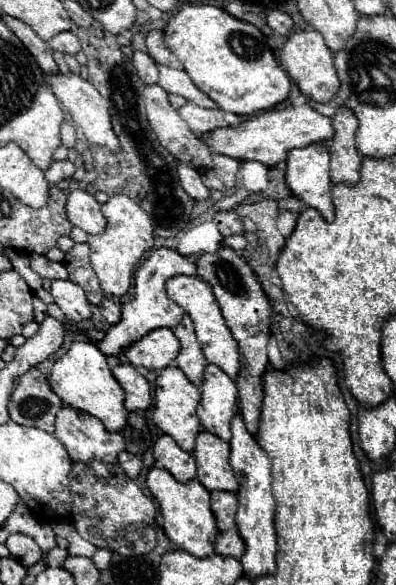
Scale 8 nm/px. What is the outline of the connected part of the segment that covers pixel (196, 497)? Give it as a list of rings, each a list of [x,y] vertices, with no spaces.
[[[152,467],[146,477],[147,488],[158,501],[159,512],[163,519],[162,528],[166,537],[182,551],[194,557],[210,557],[214,553],[214,537],[216,537],[216,519],[210,509],[210,493],[200,485],[200,481],[192,479],[188,483],[176,481],[166,469]]]

